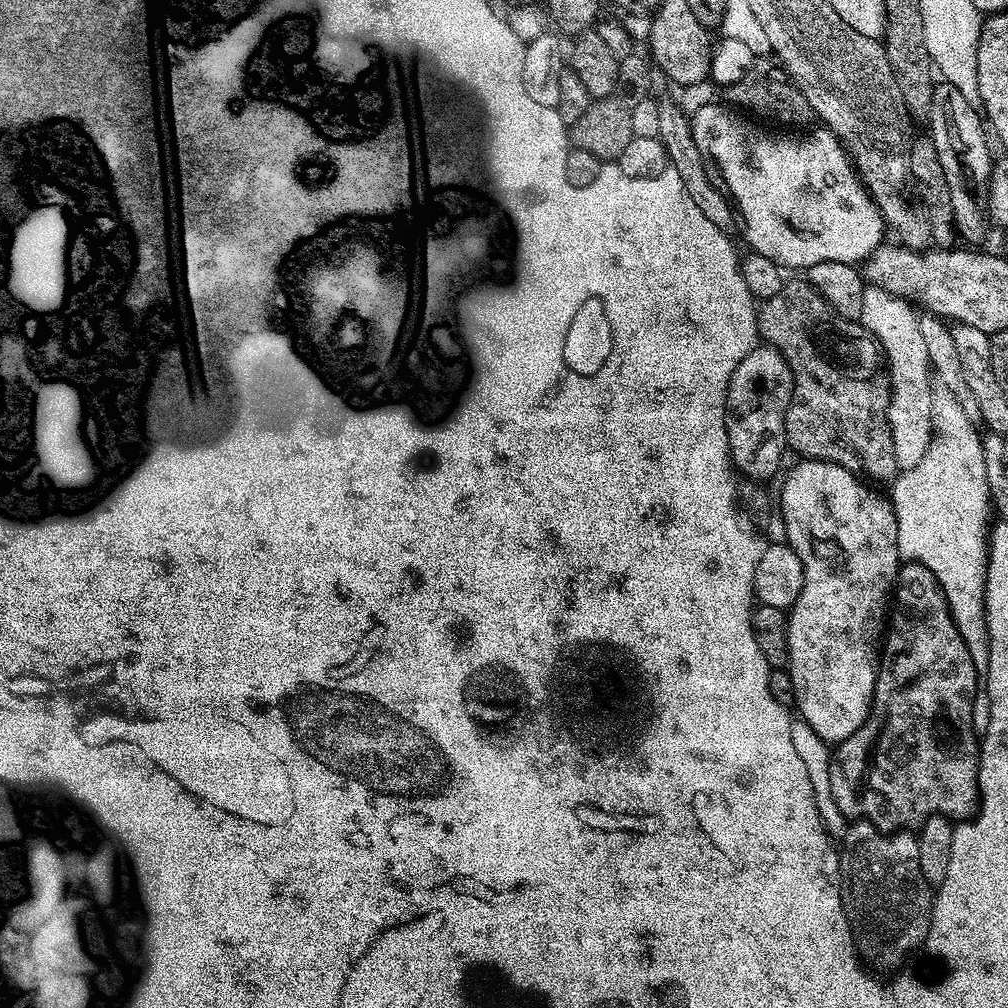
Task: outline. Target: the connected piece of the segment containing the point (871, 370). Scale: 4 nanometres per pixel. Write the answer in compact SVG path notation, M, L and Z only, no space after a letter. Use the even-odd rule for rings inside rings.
M804 278L797 284L789 283L777 296L759 305L756 327L759 339L767 347L777 348L792 371L792 405L784 415L784 439L791 451L793 448L801 452L801 457L810 460L837 464L869 481L891 481L896 475L896 462L887 422L888 373L881 347L872 333L859 322L845 327L832 307Z

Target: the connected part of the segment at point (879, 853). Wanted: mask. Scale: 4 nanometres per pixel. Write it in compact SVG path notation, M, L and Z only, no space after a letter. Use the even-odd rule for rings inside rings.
M857 820L847 825L846 831L842 837L842 847L840 853L840 896L844 899L844 912L848 915L848 922L852 925L852 935L855 943L858 945L858 952L865 961L873 960L876 964L896 964L903 958L907 952L912 952L916 947L923 945L929 939L930 929L932 927L932 906L934 903L933 889L922 878L920 869L920 859L918 858L918 842L916 836L911 831L901 830L894 833L879 832L874 825L866 820Z

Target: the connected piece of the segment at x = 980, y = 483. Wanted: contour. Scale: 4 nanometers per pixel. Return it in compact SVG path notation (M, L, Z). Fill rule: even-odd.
M970 425L966 434L960 434L958 430L948 438L940 438L933 445L930 458L925 458L924 465L917 468L912 476L894 480L891 487L890 499L898 522L898 550L904 548L904 552L908 552L905 561L912 562L914 557L920 556L916 563L925 564L931 571L933 568L944 568L944 564L988 564L990 497L984 445L977 425Z

